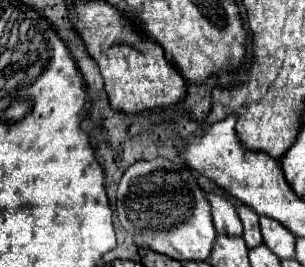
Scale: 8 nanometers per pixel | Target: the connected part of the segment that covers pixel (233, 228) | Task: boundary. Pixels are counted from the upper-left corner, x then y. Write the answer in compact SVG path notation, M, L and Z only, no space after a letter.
M208 196L210 206L212 206L212 218L214 218L214 228L218 234L230 234L230 236L242 236L242 224L236 214L236 208L232 202L220 196Z

